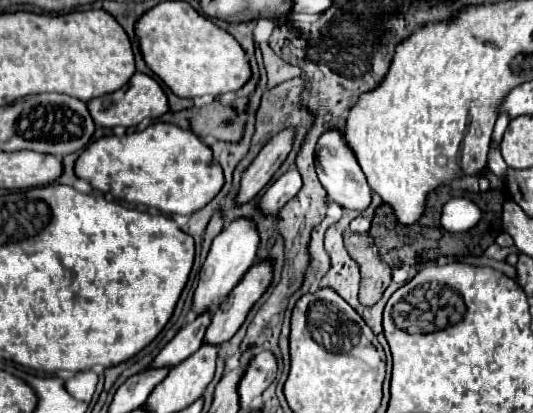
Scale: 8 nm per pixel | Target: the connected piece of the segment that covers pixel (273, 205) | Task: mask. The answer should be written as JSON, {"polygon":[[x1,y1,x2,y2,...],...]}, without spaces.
{"polygon":[[291,167,267,189,267,193,259,203,261,211,267,215,275,215,291,197,297,195,299,187,301,187,301,175,299,171,295,171,295,167]]}

